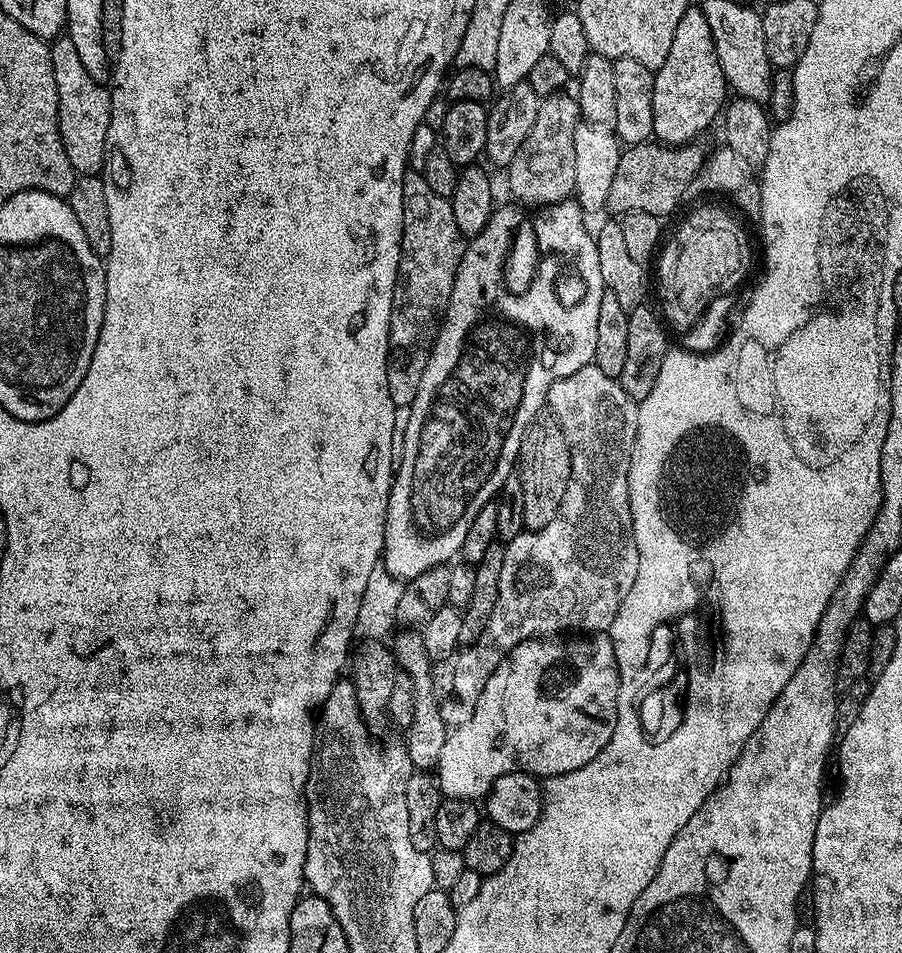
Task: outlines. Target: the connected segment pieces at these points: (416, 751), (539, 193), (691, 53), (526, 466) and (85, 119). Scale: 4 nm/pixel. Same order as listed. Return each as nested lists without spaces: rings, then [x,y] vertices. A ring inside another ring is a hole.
[[[404,630],[400,633],[402,634],[392,644],[397,667],[410,674],[411,681],[414,682],[414,715],[410,726],[405,729],[404,745],[415,769],[430,770],[440,760],[442,747],[445,745],[450,730],[440,714],[440,697],[438,698],[432,674],[434,662],[426,654],[423,635],[416,630]]]
[[[557,94],[541,99],[534,127],[530,129],[530,134],[526,134],[526,142],[518,146],[518,154],[514,154],[514,162],[510,162],[507,166],[508,188],[512,191],[513,198],[516,199],[513,201],[521,205],[559,204],[575,193],[574,134],[582,117],[577,97],[572,94],[568,95]]]
[[[689,6],[686,14],[682,14],[682,22],[678,22],[678,30],[674,30],[674,42],[670,54],[666,54],[666,62],[654,72],[653,137],[669,146],[693,143],[715,120],[717,123],[729,92],[722,66],[718,66],[710,22],[706,22],[703,10]]]
[[[551,414],[536,416],[524,431],[518,457],[518,475],[522,482],[522,516],[527,531],[537,532],[546,526],[546,522],[554,522],[554,514],[558,514],[558,506],[562,506],[562,498],[566,494],[571,469],[570,446],[562,426]]]
[[[67,34],[57,36],[51,41],[50,47],[54,84],[58,90],[56,121],[60,123],[60,137],[66,146],[66,158],[70,158],[70,166],[74,166],[77,174],[100,176],[104,170],[106,130],[110,130],[112,117],[112,93],[105,85],[94,82],[90,74],[86,74],[86,66],[82,66],[78,50]]]

